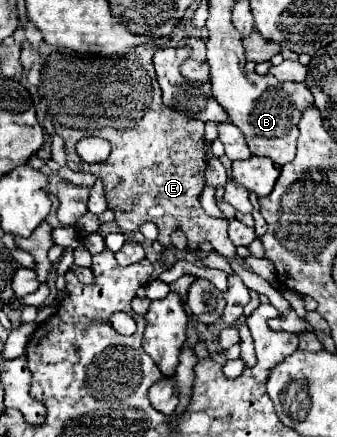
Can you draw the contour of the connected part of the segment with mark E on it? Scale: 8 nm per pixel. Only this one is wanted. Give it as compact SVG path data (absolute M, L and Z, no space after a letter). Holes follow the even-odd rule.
M155 38L135 46L131 50L115 52L113 56L79 54L79 52L73 52L67 48L49 46L45 42L41 44L41 50L47 56L45 56L45 62L41 68L39 92L47 104L47 118L51 118L55 132L65 140L67 166L75 172L91 172L93 176L103 180L107 208L115 212L115 222L123 232L135 232L143 222L153 222L159 228L159 242L169 250L175 250L169 242L169 234L177 228L183 230L185 236L189 238L191 250L197 250L203 240L209 240L213 244L215 252L219 252L221 256L225 256L229 260L231 268L235 270L235 274L241 276L243 284L249 290L255 290L257 294L267 296L267 300L271 304L275 304L275 308L279 312L289 312L289 308L291 308L289 302L267 280L263 280L261 276L255 276L253 272L243 270L241 258L235 252L235 244L229 240L227 222L221 222L221 220L207 216L205 210L201 208L199 196L205 186L205 170L207 170L205 140L203 140L205 124L195 118L183 116L179 112L171 112L171 110L167 110L167 106L163 106L159 84L155 80L153 60L151 60L157 48L159 46L157 46ZM69 136L101 136L111 144L111 154L101 164L87 164L79 158L79 154L75 150L75 142L71 144Z

